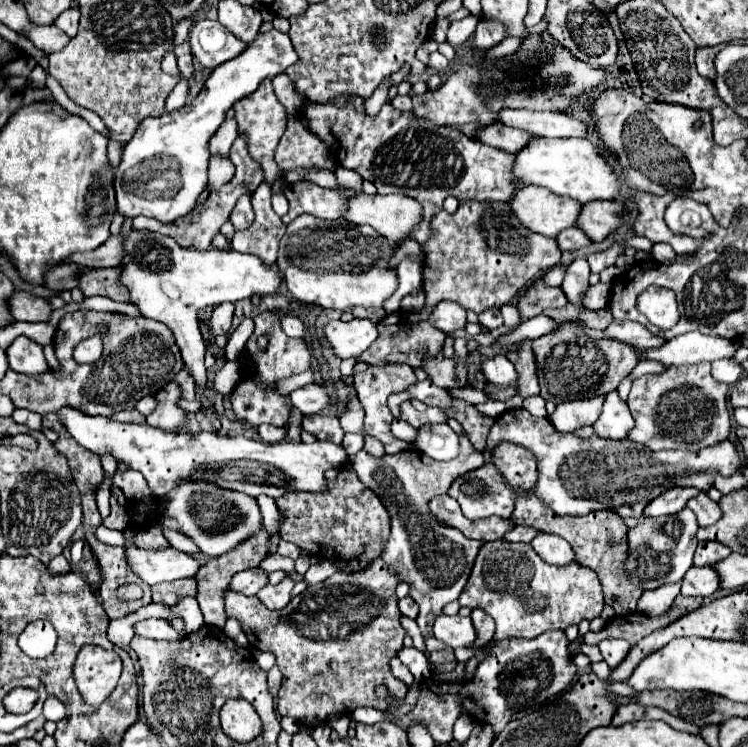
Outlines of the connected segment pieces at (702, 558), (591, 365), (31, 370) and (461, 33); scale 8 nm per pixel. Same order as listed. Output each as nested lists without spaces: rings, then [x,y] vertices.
[[[700,541],[694,553],[694,565],[712,565],[724,557],[728,557],[732,551],[718,543],[718,541]]]
[[[564,323],[556,333],[534,339],[532,349],[536,355],[540,395],[544,401],[554,403],[610,393],[638,363],[638,355],[630,345],[612,339],[590,339],[572,323]]]
[[[26,337],[14,339],[14,343],[6,349],[6,353],[8,353],[10,369],[14,369],[18,373],[38,375],[38,373],[44,373],[50,369],[44,359],[42,345],[34,343],[32,339],[26,339]]]
[[[468,15],[468,17],[460,19],[460,21],[456,23],[456,27],[450,27],[450,29],[448,29],[448,43],[450,43],[450,45],[462,45],[462,43],[466,43],[466,41],[472,37],[472,33],[476,31],[478,21],[480,21],[480,19],[474,17],[474,15]]]

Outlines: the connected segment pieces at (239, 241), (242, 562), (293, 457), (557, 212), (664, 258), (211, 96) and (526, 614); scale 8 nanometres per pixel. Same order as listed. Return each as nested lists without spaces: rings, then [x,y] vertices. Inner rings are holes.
[[[262,181],[258,185],[258,189],[252,195],[252,207],[254,207],[256,219],[248,229],[236,231],[232,237],[234,251],[258,255],[266,263],[266,267],[272,267],[276,263],[278,241],[282,239],[282,235],[286,231],[286,225],[272,211],[270,187],[272,185],[268,181]]]
[[[262,528],[254,537],[250,537],[250,541],[246,539],[242,545],[238,545],[234,551],[228,551],[226,555],[222,557],[216,557],[216,559],[210,559],[206,565],[200,567],[196,579],[198,579],[198,585],[200,585],[200,593],[198,593],[198,604],[202,613],[204,613],[204,621],[208,625],[216,625],[223,629],[226,623],[226,613],[224,609],[223,593],[224,589],[228,589],[228,579],[242,571],[242,569],[252,569],[259,567],[260,563],[268,556],[269,535],[267,531]]]
[[[72,407],[60,409],[58,417],[82,447],[98,455],[112,453],[118,461],[124,461],[132,469],[140,471],[146,477],[156,497],[168,493],[178,479],[206,479],[214,481],[218,487],[224,489],[242,491],[252,497],[268,495],[272,499],[278,499],[290,491],[326,493],[328,491],[326,471],[336,469],[346,461],[342,445],[326,441],[316,441],[312,445],[306,445],[302,441],[262,443],[246,439],[242,435],[228,437],[204,431],[164,433],[148,425],[130,425],[130,423],[116,423],[106,417],[90,417]]]
[[[534,185],[518,189],[508,205],[522,227],[546,237],[556,237],[560,231],[574,227],[580,213],[578,201]]]
[[[664,243],[654,245],[650,255],[652,255],[658,263],[668,263],[668,261],[674,261],[674,259],[676,259],[676,253],[670,249],[670,245],[664,245]]]
[[[276,29],[260,33],[240,55],[218,65],[206,79],[200,95],[186,107],[160,117],[144,119],[134,137],[126,143],[122,163],[116,169],[114,187],[118,213],[124,217],[154,217],[172,223],[196,205],[198,195],[206,189],[208,171],[208,139],[222,125],[226,111],[242,97],[254,93],[266,77],[284,73],[298,61],[298,53],[286,33]]]
[[[500,539],[484,543],[482,551],[478,551],[478,559],[458,603],[486,611],[496,623],[494,639],[498,641],[506,637],[534,639],[548,629],[566,629],[582,619],[594,619],[604,607],[604,597],[594,571],[578,563],[568,563],[564,567],[548,565],[532,545]]]

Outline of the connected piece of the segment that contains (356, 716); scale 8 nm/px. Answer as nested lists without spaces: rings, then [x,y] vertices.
[[[357,708],[348,715],[352,721],[356,721],[356,723],[363,723],[366,725],[372,725],[378,723],[378,721],[382,721],[382,719],[386,719],[388,715],[386,715],[386,711],[376,711],[373,708]]]

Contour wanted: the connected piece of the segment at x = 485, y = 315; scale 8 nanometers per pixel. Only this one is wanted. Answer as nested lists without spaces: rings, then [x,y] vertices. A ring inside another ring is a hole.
[[[496,307],[482,311],[482,313],[478,315],[478,319],[480,319],[480,323],[482,323],[484,327],[500,327],[500,325],[502,325],[502,315],[500,315],[500,311],[498,311]]]

